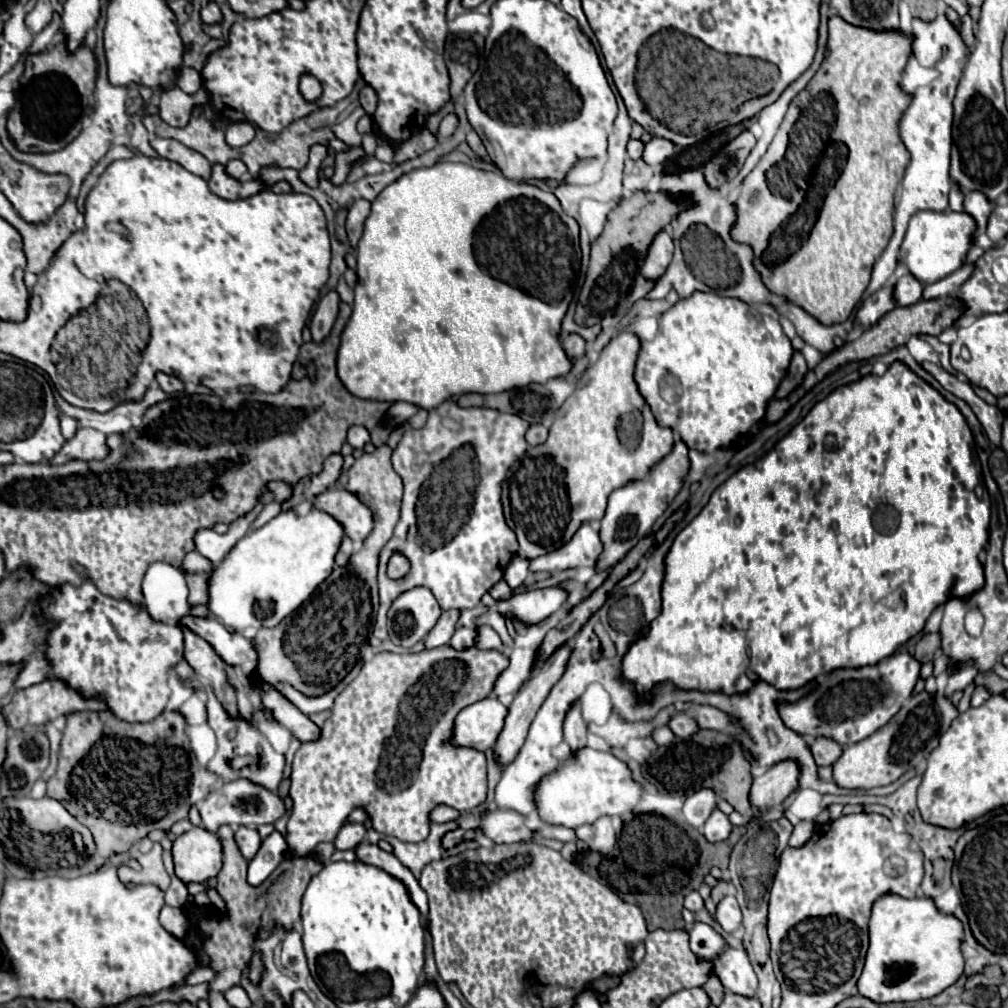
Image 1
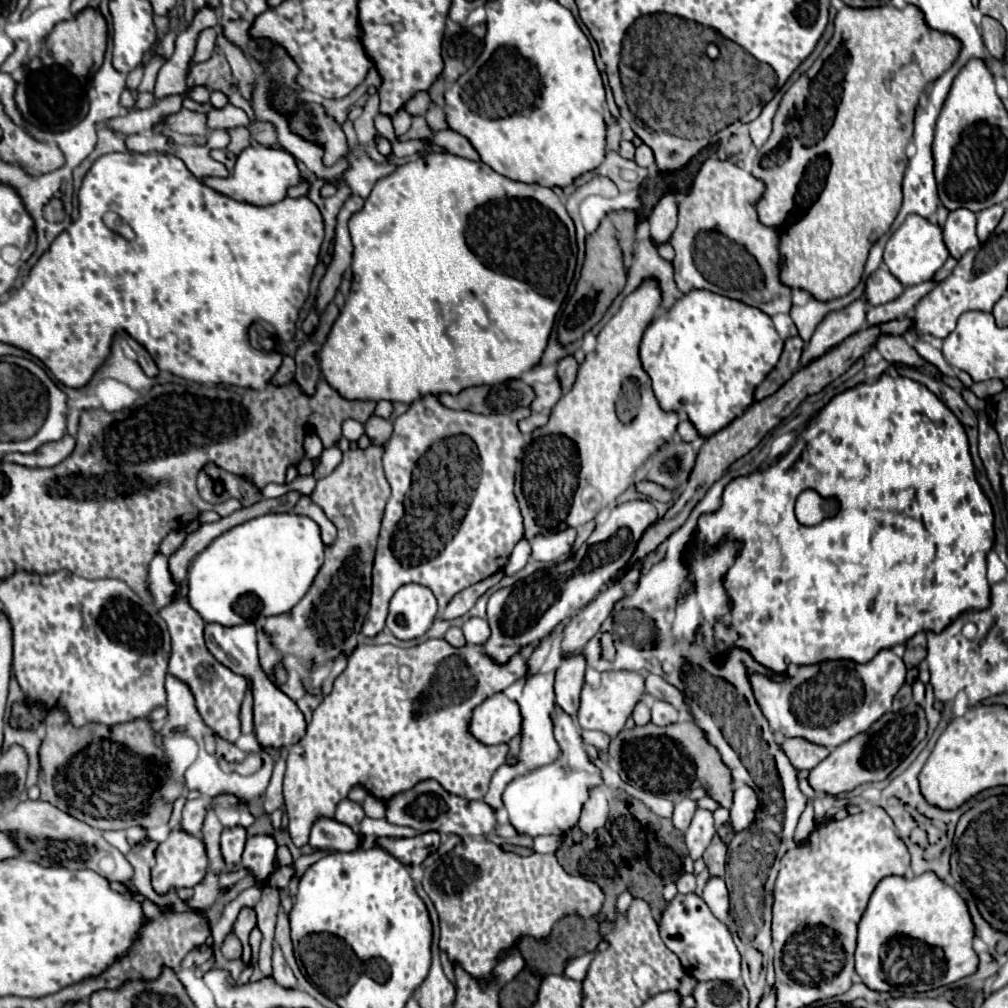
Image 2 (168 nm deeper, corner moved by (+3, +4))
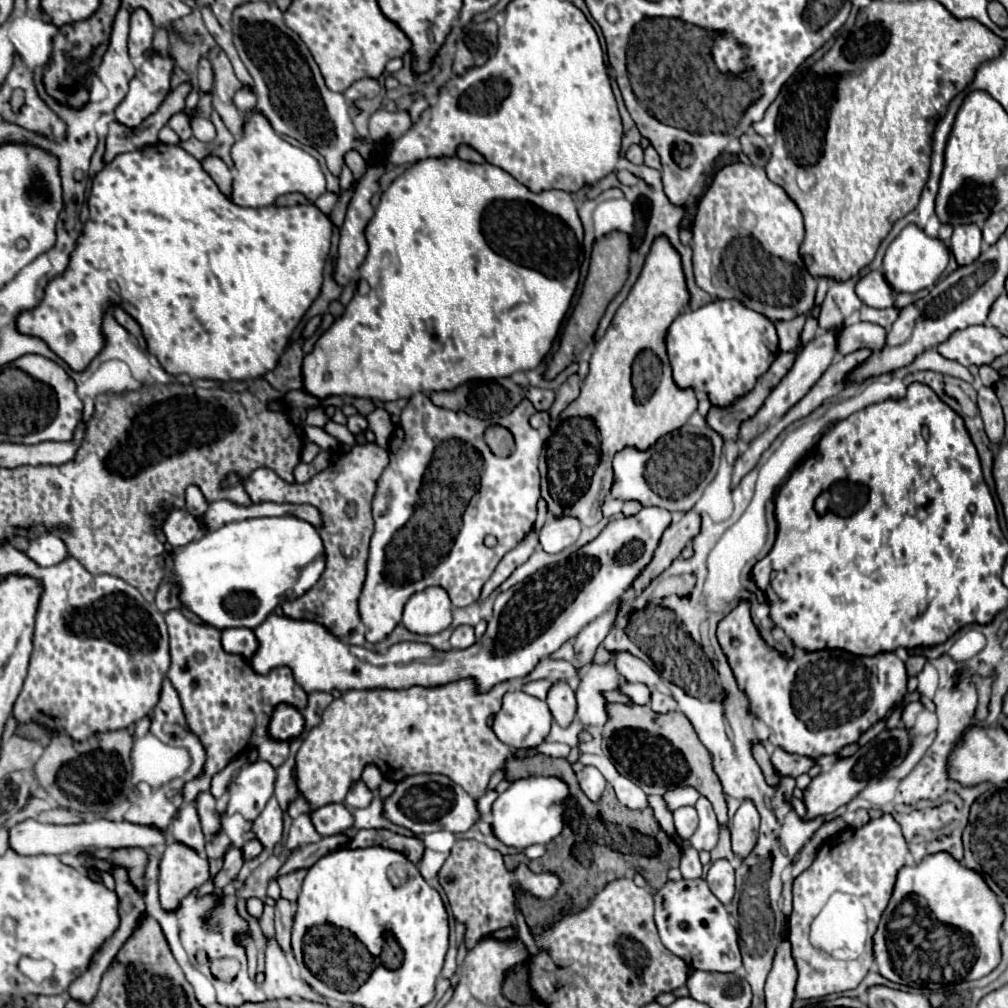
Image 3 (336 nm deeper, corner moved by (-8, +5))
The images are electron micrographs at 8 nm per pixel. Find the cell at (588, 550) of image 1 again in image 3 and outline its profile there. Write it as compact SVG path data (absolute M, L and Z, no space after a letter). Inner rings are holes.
M549 515L539 531L539 543L547 553L559 553L573 545L581 533L581 523L575 517Z

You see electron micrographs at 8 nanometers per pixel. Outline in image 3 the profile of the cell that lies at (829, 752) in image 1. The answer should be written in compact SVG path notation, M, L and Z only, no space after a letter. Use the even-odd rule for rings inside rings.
M779 747L773 749L771 763L773 763L773 769L781 777L799 777L799 775L807 773L811 765L815 765L813 759L807 759L807 757L801 757L801 755L791 755L791 753L787 753Z

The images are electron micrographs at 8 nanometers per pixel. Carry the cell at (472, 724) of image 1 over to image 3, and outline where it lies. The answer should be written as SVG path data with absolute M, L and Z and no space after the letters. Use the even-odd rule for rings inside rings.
M511 689L503 695L503 707L495 715L495 735L513 749L531 749L545 741L553 715L545 701L527 699L527 693Z

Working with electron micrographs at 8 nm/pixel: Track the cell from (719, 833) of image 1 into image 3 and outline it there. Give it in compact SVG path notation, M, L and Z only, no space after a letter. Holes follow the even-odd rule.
M699 797L695 809L699 813L699 827L689 841L697 851L711 851L717 845L717 837L719 837L719 823L715 811L707 797Z

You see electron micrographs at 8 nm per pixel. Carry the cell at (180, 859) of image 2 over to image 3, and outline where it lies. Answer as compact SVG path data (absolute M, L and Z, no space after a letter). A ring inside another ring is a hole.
M169 843L159 863L159 901L165 911L175 911L185 895L209 879L207 859L183 843Z

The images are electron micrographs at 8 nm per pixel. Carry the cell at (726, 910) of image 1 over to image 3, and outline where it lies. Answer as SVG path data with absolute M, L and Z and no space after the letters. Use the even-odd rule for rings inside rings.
M717 859L711 863L707 871L707 885L713 891L713 895L723 903L731 903L735 895L735 875L733 875L733 865L727 859Z

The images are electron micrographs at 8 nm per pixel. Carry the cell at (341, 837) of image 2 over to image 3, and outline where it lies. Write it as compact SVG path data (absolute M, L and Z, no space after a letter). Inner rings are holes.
M329 803L329 805L317 807L309 813L309 817L317 833L325 837L335 833L345 833L351 827L351 811L343 803Z

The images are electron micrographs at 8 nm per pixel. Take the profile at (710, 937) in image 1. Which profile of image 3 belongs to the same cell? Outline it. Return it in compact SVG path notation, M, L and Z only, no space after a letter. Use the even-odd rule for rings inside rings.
M703 877L667 881L657 893L653 893L653 899L659 937L673 955L681 957L693 969L719 973L733 973L741 969L737 931L723 903L715 899Z

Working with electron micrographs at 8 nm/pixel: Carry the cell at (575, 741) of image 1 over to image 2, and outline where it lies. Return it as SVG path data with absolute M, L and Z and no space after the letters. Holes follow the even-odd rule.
M582 654L572 658L562 658L562 666L556 672L556 704L568 716L576 716L580 708L580 692L584 686L586 660Z

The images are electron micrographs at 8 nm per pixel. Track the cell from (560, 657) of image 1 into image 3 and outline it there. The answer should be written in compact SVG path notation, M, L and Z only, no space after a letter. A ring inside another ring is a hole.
M687 511L683 515L681 521L671 523L663 537L661 543L653 555L653 561L645 567L643 575L639 575L639 579L635 579L633 587L645 587L651 579L655 579L661 571L665 571L673 559L677 559L681 555L681 551L685 549L685 545L697 537L697 533L701 531L701 515L695 511Z

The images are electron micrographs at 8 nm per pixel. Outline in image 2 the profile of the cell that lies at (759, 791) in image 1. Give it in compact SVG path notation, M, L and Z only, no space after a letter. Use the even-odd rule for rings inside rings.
M742 784L734 790L734 804L730 808L730 824L734 826L736 832L744 830L752 824L758 804L760 804L758 794L752 786Z

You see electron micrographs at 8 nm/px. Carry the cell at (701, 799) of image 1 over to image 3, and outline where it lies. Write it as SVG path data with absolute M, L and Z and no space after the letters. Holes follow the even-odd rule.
M681 807L673 813L673 819L675 819L675 829L677 829L677 835L681 839L689 839L695 829L697 829L697 815L695 815L695 807Z

